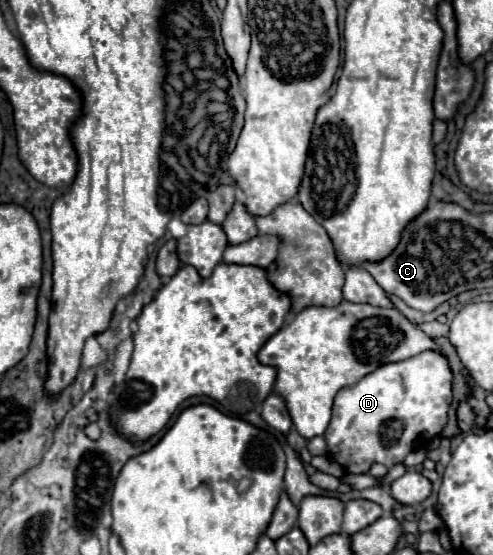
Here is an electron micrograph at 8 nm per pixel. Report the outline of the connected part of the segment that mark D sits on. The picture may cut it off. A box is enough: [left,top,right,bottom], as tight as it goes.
[323,350,453,474]

